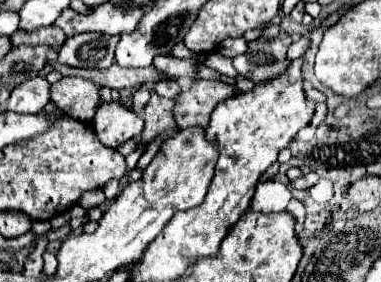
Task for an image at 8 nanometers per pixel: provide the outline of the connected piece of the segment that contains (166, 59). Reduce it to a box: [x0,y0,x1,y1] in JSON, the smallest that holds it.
[154,53,206,79]

